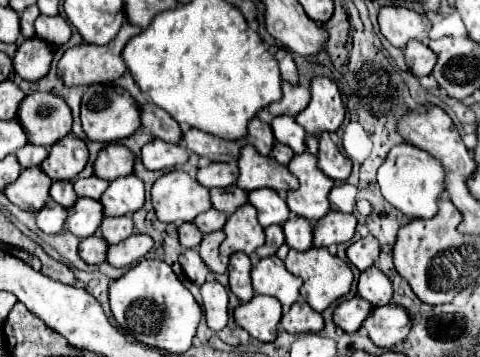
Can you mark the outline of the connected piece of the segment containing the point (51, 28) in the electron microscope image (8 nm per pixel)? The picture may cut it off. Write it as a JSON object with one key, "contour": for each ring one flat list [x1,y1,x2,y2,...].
{"contour":[[39,16,35,20,35,36,51,46,61,46,71,38,71,26,61,16]]}

